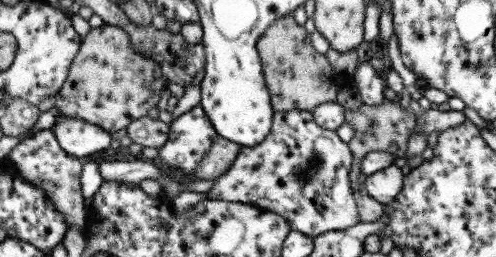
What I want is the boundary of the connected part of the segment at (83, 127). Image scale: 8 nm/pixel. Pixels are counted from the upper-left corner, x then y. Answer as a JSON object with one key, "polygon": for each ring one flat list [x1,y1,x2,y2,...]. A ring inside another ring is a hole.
{"polygon":[[60,118,52,130,60,147,83,160,98,151,110,148,112,133,80,118]]}

